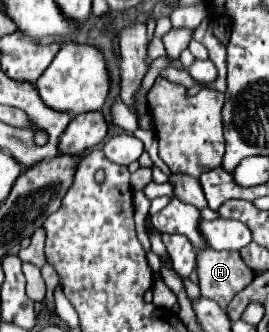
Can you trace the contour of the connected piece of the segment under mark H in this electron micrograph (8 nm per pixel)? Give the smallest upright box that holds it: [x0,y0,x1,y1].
[197,248,253,308]

